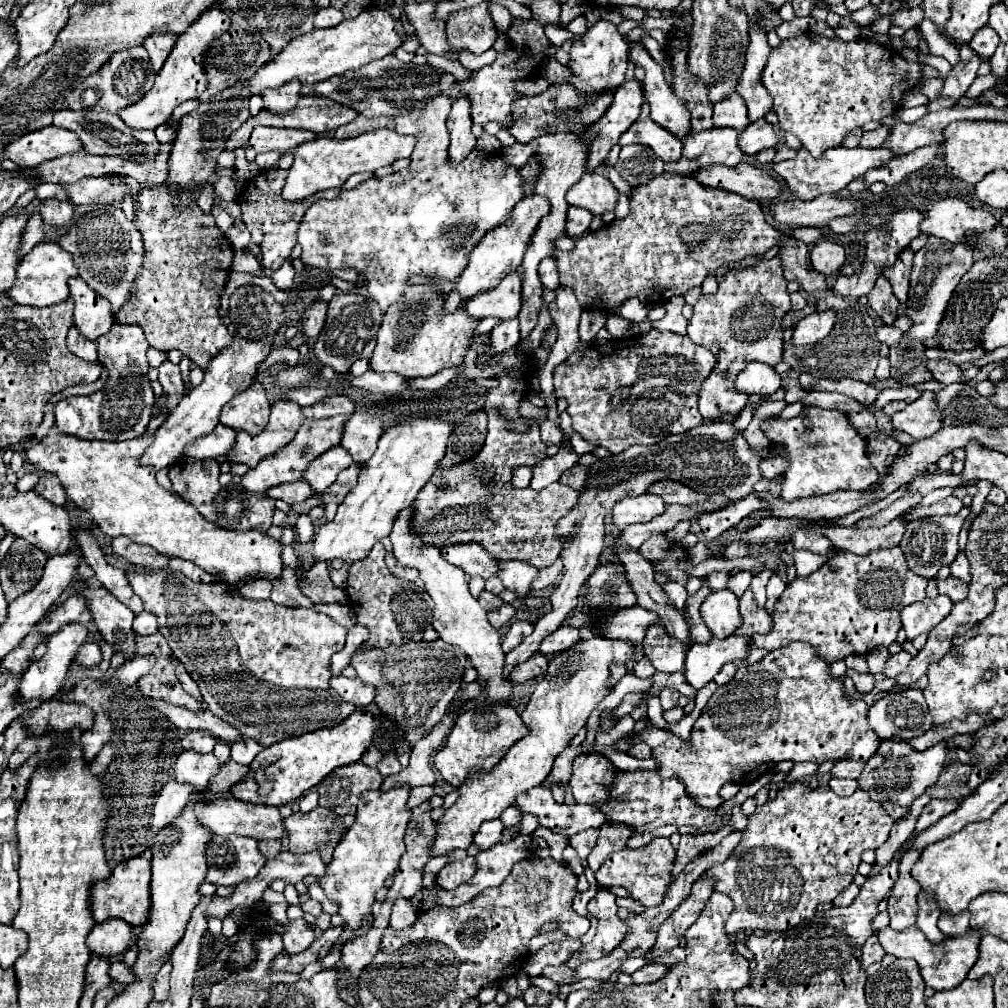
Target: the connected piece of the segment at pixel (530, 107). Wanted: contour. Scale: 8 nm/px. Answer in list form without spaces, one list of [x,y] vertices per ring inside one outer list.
[[[553,84],[539,96],[519,96],[513,102],[513,124],[509,132],[521,144],[527,144],[529,140],[549,132],[583,132],[593,126],[605,114],[605,110],[609,110],[613,94],[615,90],[597,98],[581,98],[581,94],[577,94],[577,90],[573,90],[573,86],[569,84]]]

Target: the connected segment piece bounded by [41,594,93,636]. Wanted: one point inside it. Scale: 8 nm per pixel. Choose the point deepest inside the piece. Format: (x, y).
(75, 609)

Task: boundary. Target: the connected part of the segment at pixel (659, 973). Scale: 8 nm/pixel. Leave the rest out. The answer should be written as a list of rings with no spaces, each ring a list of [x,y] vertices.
[[[651,962],[651,964],[635,970],[631,974],[631,978],[633,978],[633,984],[647,984],[647,982],[655,982],[655,980],[663,978],[665,972],[667,972],[667,966],[657,964],[657,962]]]

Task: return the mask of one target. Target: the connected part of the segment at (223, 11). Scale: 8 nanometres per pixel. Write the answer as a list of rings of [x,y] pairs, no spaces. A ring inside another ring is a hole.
[[[213,4],[209,10],[201,12],[201,16],[187,28],[187,32],[183,32],[177,38],[169,58],[165,60],[163,68],[159,70],[159,74],[155,78],[155,86],[135,106],[121,110],[121,114],[119,114],[121,120],[131,128],[155,130],[159,124],[163,124],[171,116],[171,112],[181,102],[199,98],[203,94],[203,90],[207,88],[207,72],[205,72],[205,60],[203,60],[207,54],[207,48],[229,28],[231,28],[231,18],[229,18],[227,8],[221,8],[221,4]]]

